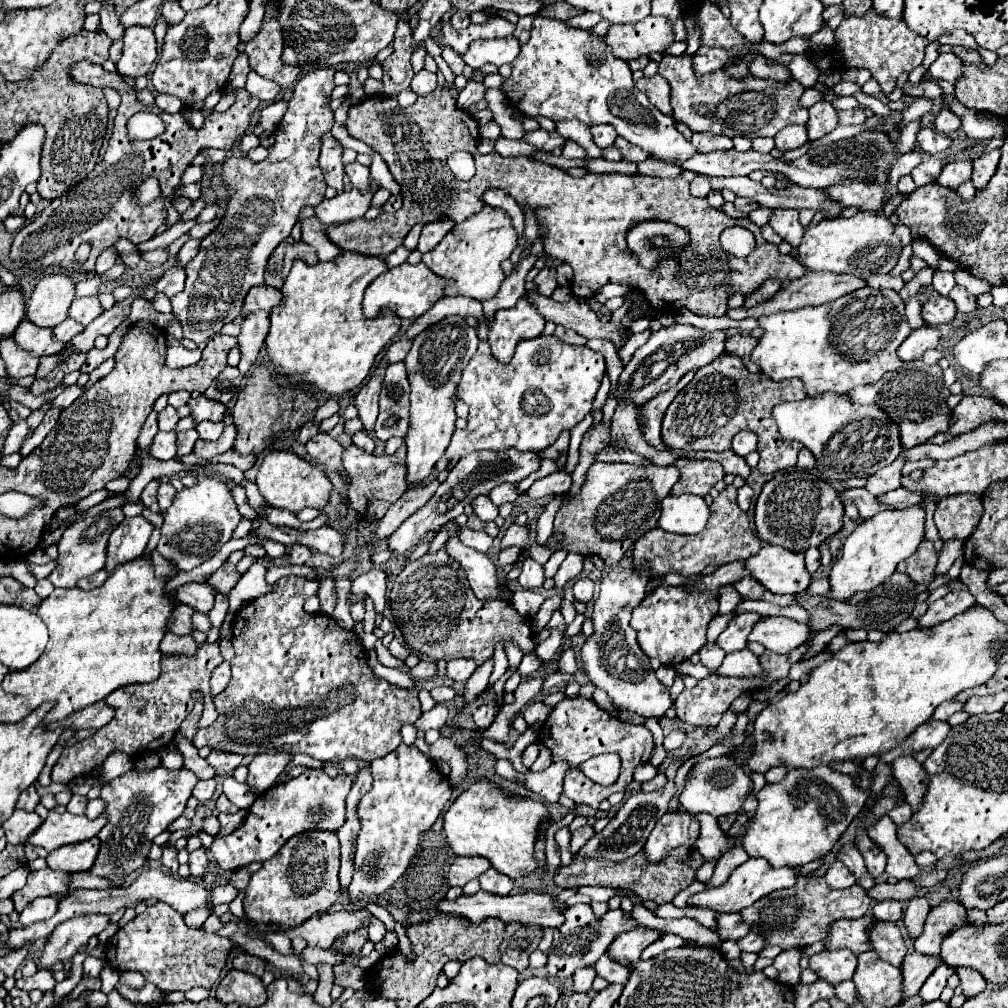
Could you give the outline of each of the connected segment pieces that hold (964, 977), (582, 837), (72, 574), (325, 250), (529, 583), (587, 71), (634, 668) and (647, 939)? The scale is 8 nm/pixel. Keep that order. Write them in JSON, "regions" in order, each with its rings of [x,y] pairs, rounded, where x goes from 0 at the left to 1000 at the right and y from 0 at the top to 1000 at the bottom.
{"regions":[[[[951,960],[949,968],[953,970],[953,980],[955,980],[955,984],[957,984],[959,990],[963,990],[963,988],[967,988],[973,982],[979,980],[979,974],[973,970],[973,966],[965,964],[963,960]]],[[[584,817],[572,821],[572,823],[568,825],[568,831],[566,831],[566,845],[572,847],[572,845],[582,837],[582,833],[584,833],[588,827],[590,827],[590,823],[588,823],[588,819],[584,819]]],[[[112,504],[112,506],[106,506],[104,510],[78,516],[74,520],[70,520],[68,524],[64,524],[63,534],[59,538],[59,554],[57,554],[59,556],[59,563],[49,571],[53,581],[57,581],[57,583],[74,583],[74,577],[78,573],[84,573],[84,571],[90,571],[90,569],[98,567],[104,562],[106,536],[108,536],[110,528],[116,524],[116,520],[122,514],[124,514],[122,506],[120,504]]],[[[313,214],[299,218],[299,238],[314,248],[316,258],[328,258],[338,252],[338,248],[332,242],[328,242],[318,220]]],[[[521,554],[517,560],[517,571],[515,571],[515,579],[521,585],[533,585],[537,583],[541,577],[541,569],[539,569],[539,562],[533,560],[529,554]]],[[[531,16],[527,38],[517,46],[507,75],[499,79],[495,89],[505,101],[509,99],[519,113],[529,117],[541,115],[551,121],[574,117],[584,125],[606,123],[614,135],[646,151],[646,155],[654,159],[674,163],[689,153],[688,143],[672,131],[670,119],[656,113],[642,95],[630,87],[624,63],[606,56],[606,48],[596,36],[568,28],[559,20]]],[[[628,560],[620,563],[608,562],[598,565],[594,593],[590,595],[588,601],[590,627],[586,633],[582,633],[576,645],[576,655],[582,673],[592,683],[598,683],[610,700],[618,704],[626,704],[640,712],[656,712],[668,700],[664,683],[652,675],[648,663],[644,661],[644,653],[632,639],[630,625],[624,621],[628,603],[634,601],[636,595],[640,593],[642,577],[644,577],[644,565],[630,563]]],[[[636,919],[628,921],[624,925],[614,927],[608,933],[608,937],[604,940],[604,946],[608,950],[624,950],[624,952],[632,954],[636,944],[656,929],[658,929],[658,925],[650,923],[650,921],[636,921]]]]}

